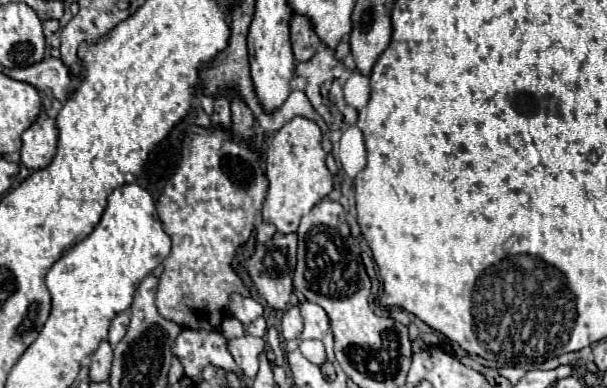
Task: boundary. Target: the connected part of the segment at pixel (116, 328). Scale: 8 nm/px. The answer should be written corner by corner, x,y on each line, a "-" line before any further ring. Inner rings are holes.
121,312
117,314
113,320
111,320
111,328
109,328
109,342
115,346
123,340
125,332
127,332
127,326
129,326
129,314
127,312

